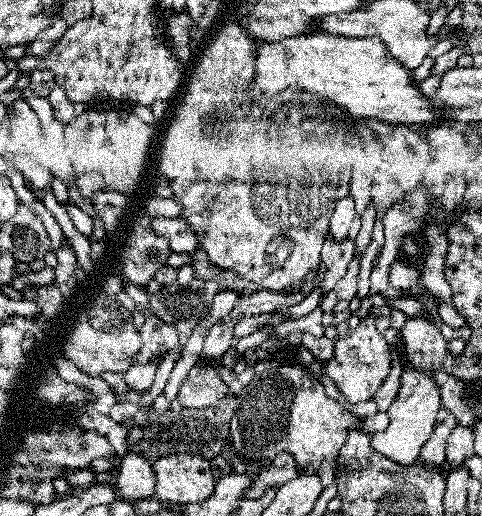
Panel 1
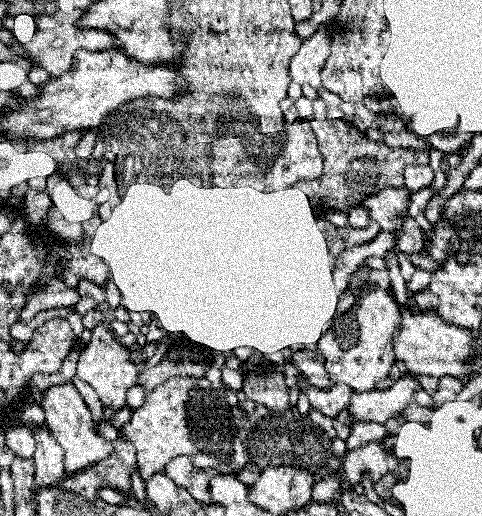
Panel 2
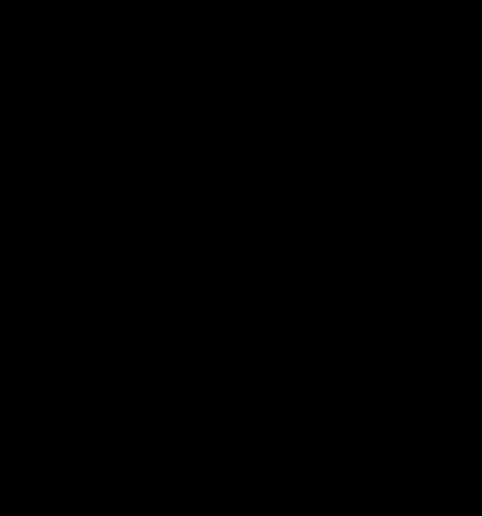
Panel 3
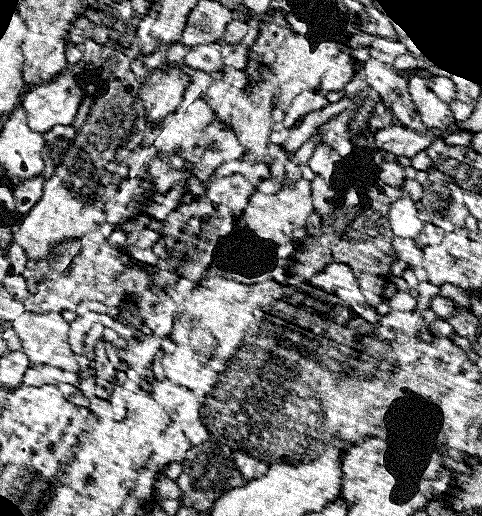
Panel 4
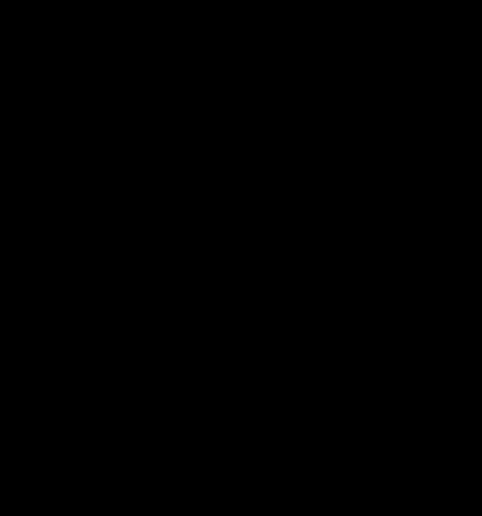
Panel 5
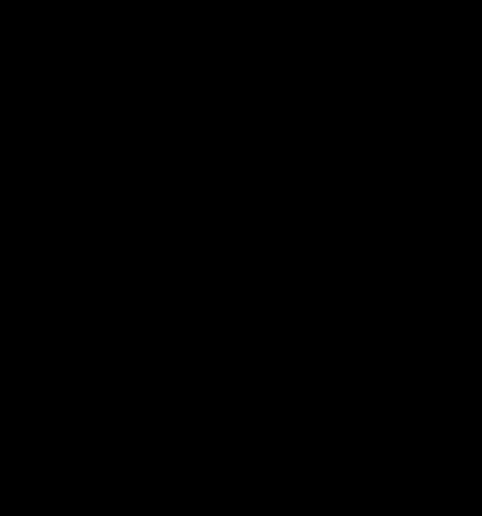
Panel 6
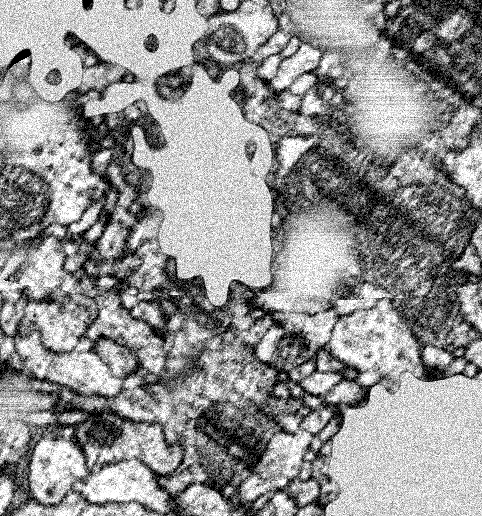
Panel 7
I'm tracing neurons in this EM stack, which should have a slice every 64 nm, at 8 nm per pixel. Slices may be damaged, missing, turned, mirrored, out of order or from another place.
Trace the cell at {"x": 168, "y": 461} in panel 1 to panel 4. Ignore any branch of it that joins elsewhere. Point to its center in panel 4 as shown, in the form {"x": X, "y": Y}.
{"x": 49, "y": 104}

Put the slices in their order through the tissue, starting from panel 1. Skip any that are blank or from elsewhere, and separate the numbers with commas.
1, 2, 4, 7

